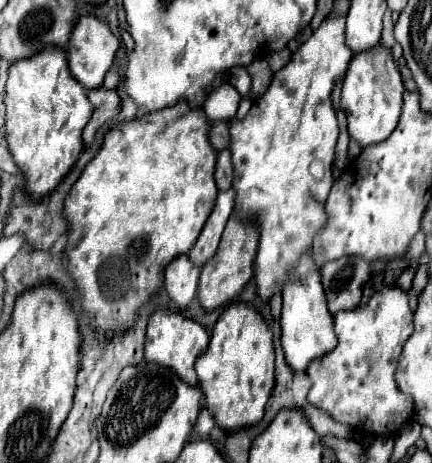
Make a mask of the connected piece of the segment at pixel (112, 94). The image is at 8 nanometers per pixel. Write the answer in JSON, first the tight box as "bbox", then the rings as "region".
{"bbox":[83,89,121,145],"region":[[[93,89],[87,93],[91,105],[93,105],[93,115],[89,119],[89,123],[83,129],[83,141],[85,145],[93,143],[93,137],[97,133],[97,129],[111,121],[119,111],[121,111],[121,99],[117,95],[117,91],[107,91],[107,89]]]}

